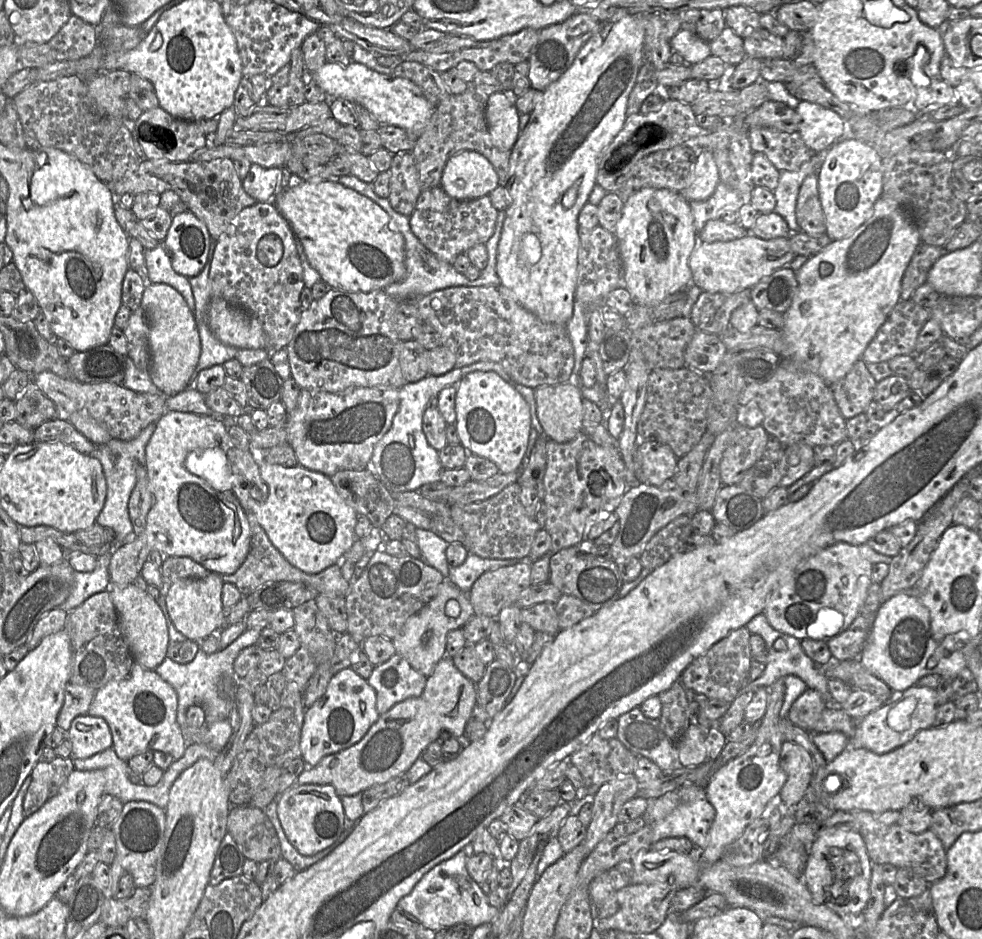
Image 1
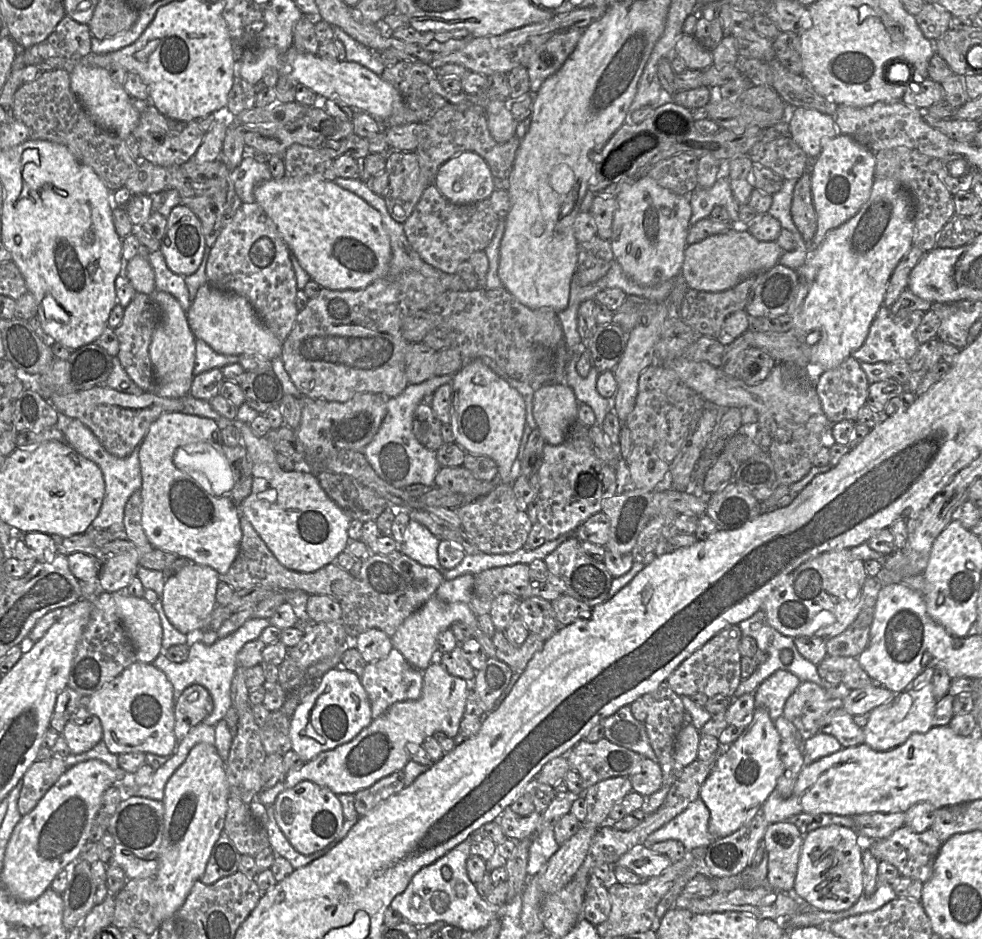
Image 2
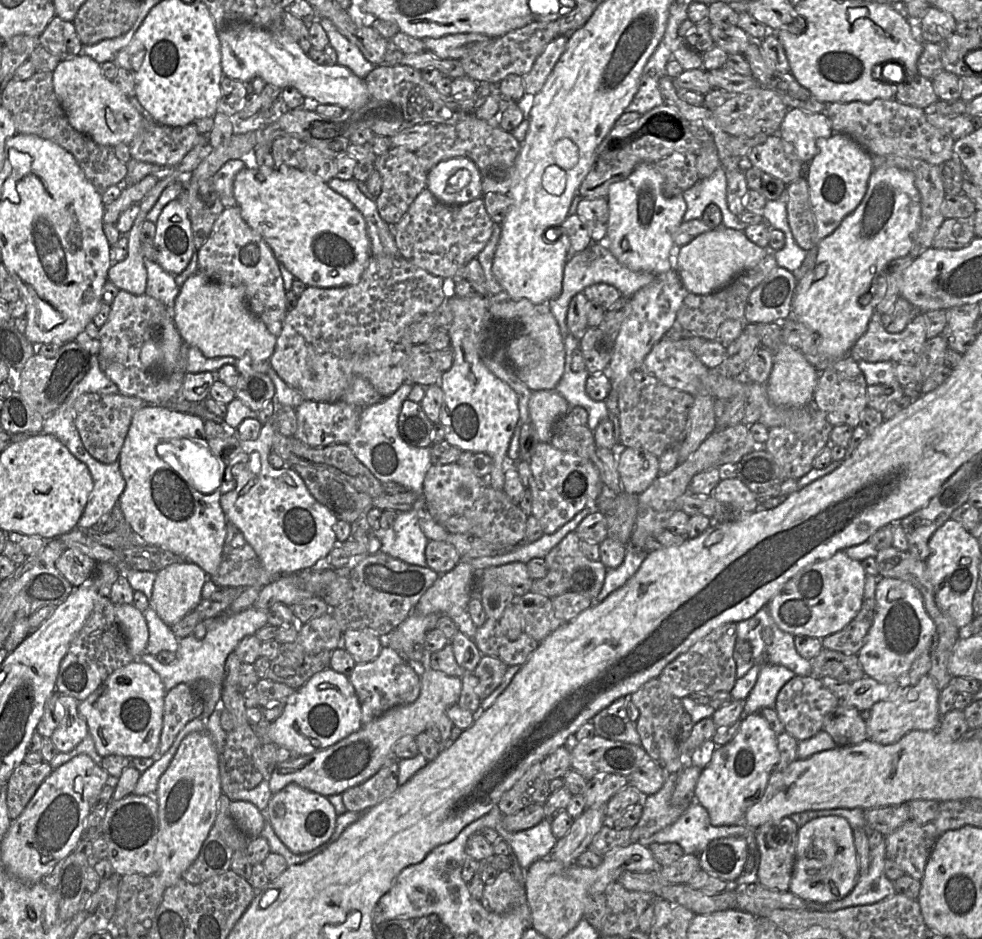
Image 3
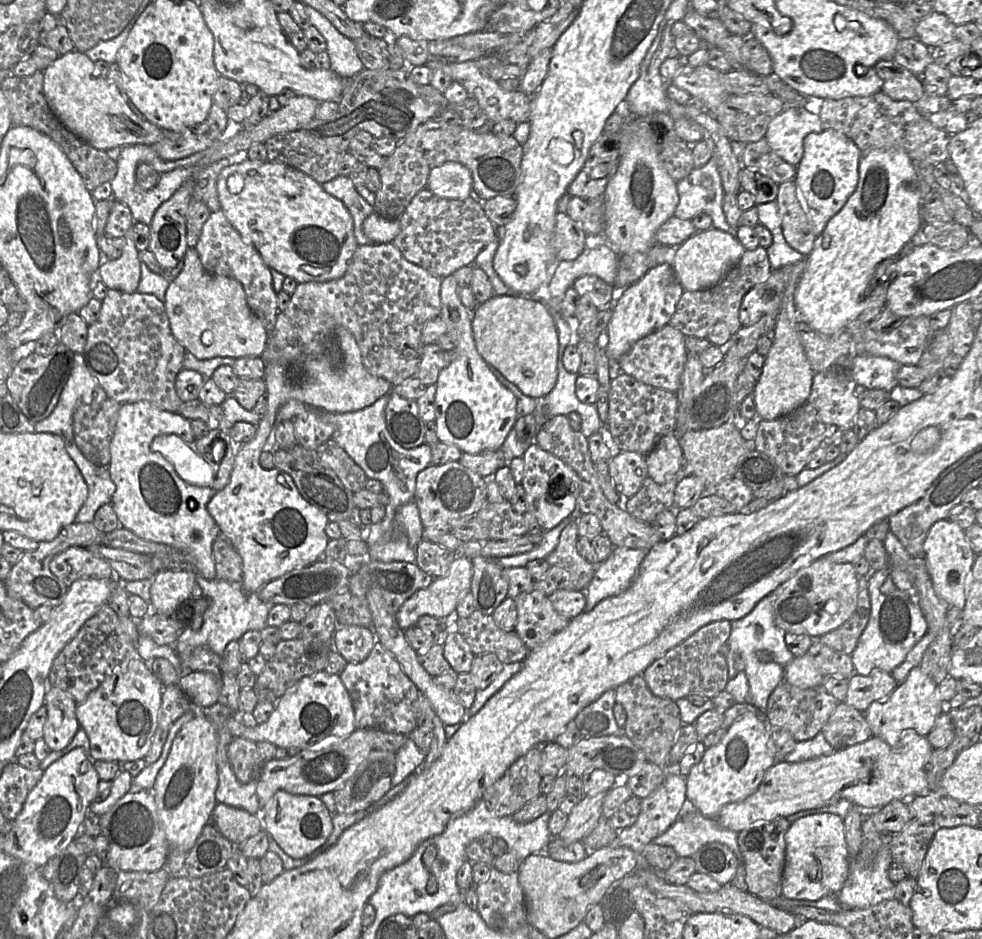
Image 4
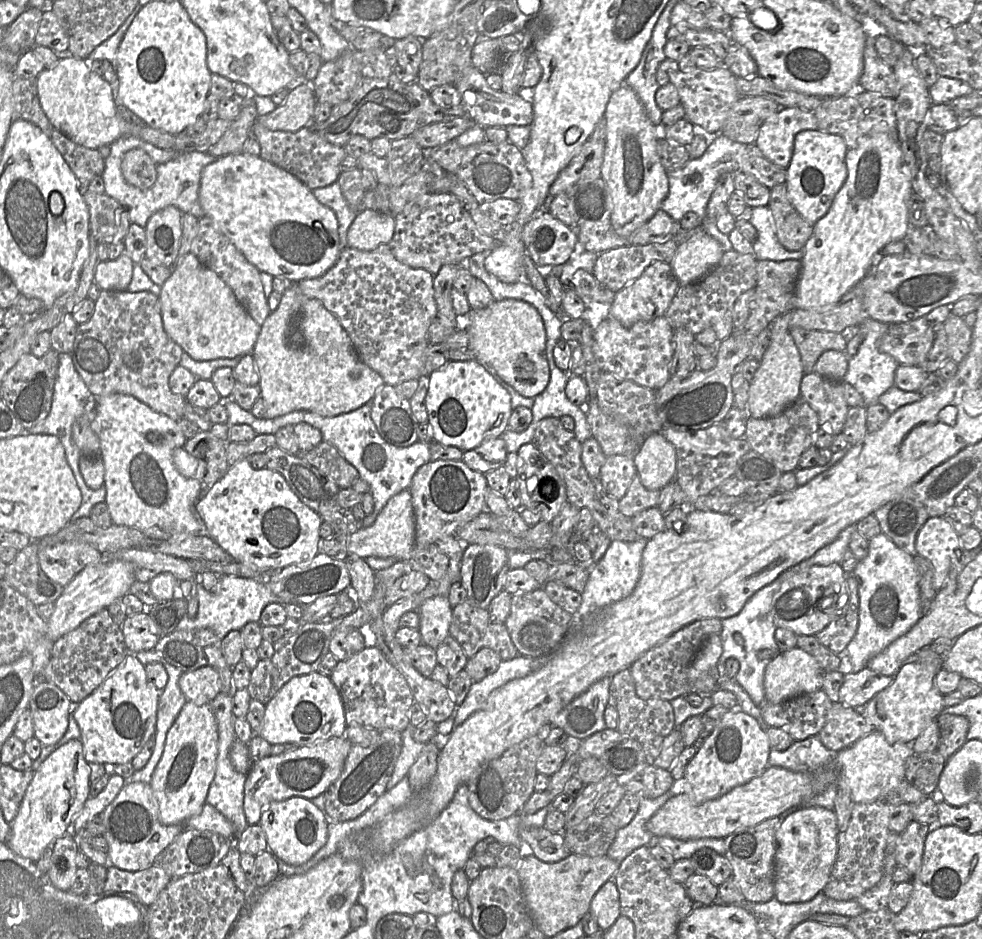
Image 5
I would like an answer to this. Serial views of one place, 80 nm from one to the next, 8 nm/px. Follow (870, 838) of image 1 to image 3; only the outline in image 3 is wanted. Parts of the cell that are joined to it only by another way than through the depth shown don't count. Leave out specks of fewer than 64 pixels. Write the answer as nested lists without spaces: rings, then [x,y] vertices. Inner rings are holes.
[[[909,819],[886,836],[886,856],[906,875],[921,880],[940,834],[933,822],[921,825]]]

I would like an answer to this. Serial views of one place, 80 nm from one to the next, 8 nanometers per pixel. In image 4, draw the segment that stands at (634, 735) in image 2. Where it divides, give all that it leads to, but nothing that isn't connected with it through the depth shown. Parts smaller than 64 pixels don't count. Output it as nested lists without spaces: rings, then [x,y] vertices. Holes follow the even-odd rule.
[[[615,690],[604,692],[596,701],[582,709],[574,718],[574,723],[584,738],[601,736],[625,736],[614,717],[616,704]]]

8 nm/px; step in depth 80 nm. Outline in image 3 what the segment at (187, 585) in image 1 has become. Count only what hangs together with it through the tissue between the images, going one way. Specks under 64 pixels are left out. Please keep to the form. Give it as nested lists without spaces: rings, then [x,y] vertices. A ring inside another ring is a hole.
[[[183,561],[169,565],[156,573],[150,605],[160,619],[171,626],[199,605],[203,599],[201,595],[203,585],[208,579],[209,576],[197,564]]]

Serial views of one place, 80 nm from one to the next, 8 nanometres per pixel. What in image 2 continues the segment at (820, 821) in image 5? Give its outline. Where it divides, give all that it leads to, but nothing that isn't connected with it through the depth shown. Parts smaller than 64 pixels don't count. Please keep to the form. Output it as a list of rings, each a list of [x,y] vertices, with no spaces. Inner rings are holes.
[[[837,824],[820,827],[804,835],[800,859],[793,886],[795,896],[804,899],[812,908],[828,912],[844,911],[863,895],[862,850],[864,841],[855,829]]]

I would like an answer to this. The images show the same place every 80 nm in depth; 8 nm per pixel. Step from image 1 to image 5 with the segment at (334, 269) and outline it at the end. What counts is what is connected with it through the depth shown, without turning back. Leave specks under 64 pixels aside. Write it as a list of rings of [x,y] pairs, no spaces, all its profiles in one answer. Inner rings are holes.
[[[244,153],[217,158],[201,172],[199,203],[203,215],[208,216],[216,229],[260,272],[299,282],[322,276],[338,260],[342,251],[338,221],[329,207],[321,204],[313,191],[291,173],[262,159]]]

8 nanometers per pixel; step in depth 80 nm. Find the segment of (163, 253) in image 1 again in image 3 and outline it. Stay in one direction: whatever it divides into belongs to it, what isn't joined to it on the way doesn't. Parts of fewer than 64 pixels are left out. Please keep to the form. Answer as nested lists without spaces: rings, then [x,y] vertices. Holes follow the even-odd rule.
[[[145,259],[144,264],[147,271],[145,294],[159,300],[172,312],[180,290],[174,276],[164,271],[156,261]]]

